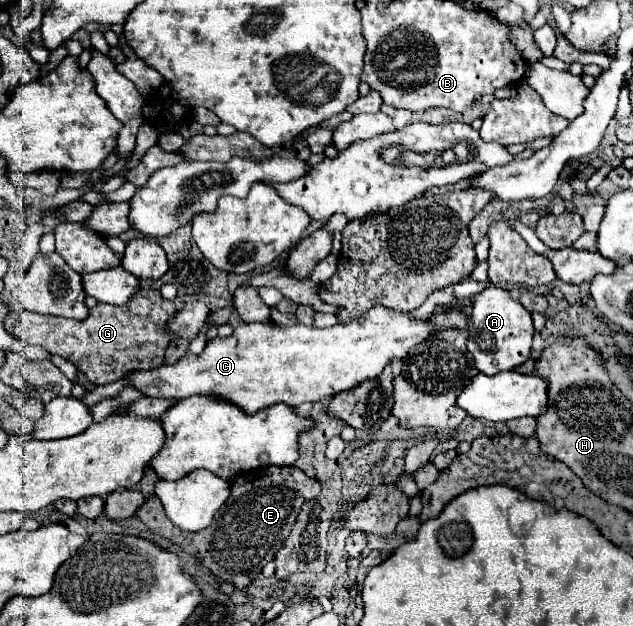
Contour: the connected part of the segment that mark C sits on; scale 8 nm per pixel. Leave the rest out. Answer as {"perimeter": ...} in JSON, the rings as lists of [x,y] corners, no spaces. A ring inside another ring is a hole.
{"perimeter":[[[373,306],[359,318],[331,328],[303,324],[271,326],[261,322],[241,324],[231,336],[211,340],[201,354],[187,352],[173,366],[139,370],[129,374],[129,380],[145,396],[181,400],[195,394],[211,394],[227,398],[247,414],[253,414],[279,402],[299,406],[303,402],[333,398],[343,390],[377,378],[391,360],[407,358],[409,350],[431,334],[449,328],[463,330],[469,324],[471,318],[461,308],[449,308],[427,318],[413,318],[409,312],[397,312],[385,306]]]}

